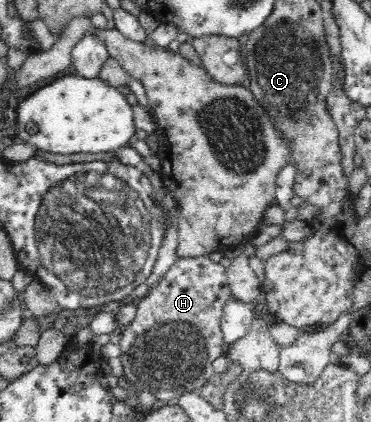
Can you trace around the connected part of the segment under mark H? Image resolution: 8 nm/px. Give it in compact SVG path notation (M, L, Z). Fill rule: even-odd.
M209 256L177 259L167 274L151 287L147 295L138 300L136 316L125 328L119 330L124 375L132 386L149 389L164 403L176 401L184 392L199 390L202 384L214 374L212 363L225 355L220 320L225 304L233 300L226 278L226 268L211 262Z

